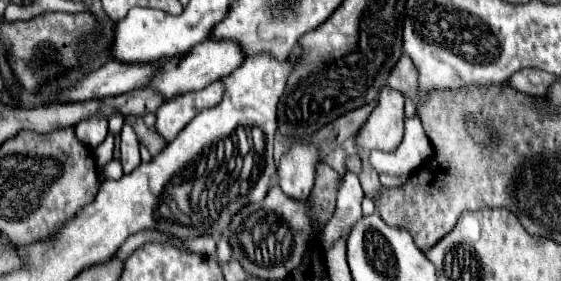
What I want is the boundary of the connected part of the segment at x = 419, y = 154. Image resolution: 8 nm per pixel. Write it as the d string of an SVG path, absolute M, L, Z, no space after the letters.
M418 116L406 120L406 134L402 144L396 152L384 154L374 150L370 154L370 162L376 168L376 172L386 172L394 176L406 176L414 168L424 166L432 156L430 140L424 134L424 128L418 126Z

